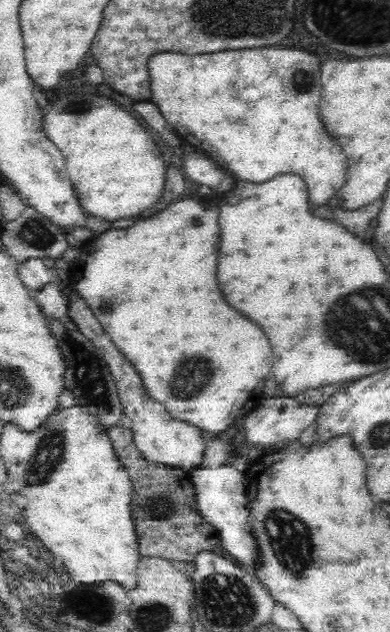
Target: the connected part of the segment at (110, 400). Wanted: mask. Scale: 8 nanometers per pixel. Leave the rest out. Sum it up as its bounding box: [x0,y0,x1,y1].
[48,318,126,428]

